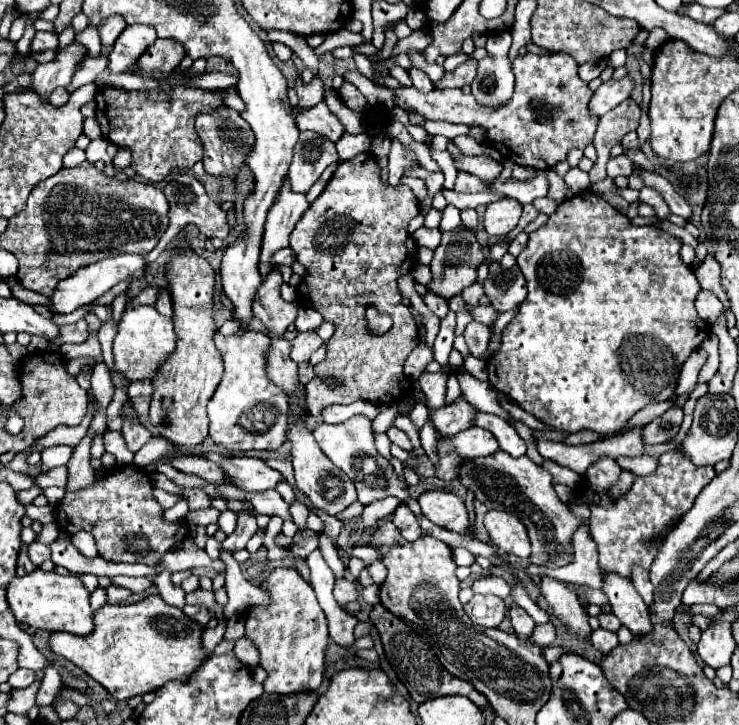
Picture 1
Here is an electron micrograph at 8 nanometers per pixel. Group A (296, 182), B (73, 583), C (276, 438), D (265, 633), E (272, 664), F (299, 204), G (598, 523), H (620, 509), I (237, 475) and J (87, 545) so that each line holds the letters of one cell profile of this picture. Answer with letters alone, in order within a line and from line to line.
A
B
C
D E
F
G H
I
J

